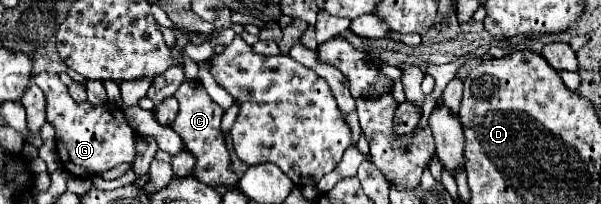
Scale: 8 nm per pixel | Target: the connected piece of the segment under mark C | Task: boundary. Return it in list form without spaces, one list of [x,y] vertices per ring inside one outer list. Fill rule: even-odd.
[[[184,81],[174,97],[180,103],[180,111],[172,129],[182,137],[184,147],[186,147],[186,151],[172,155],[174,175],[184,177],[184,175],[190,175],[194,169],[194,175],[206,185],[216,185],[216,183],[234,185],[236,175],[232,173],[232,167],[230,167],[230,153],[226,149],[224,137],[220,135],[220,121],[222,121],[224,109],[210,99],[210,95],[206,93],[200,81]],[[194,157],[196,157],[196,167],[194,167]]]

